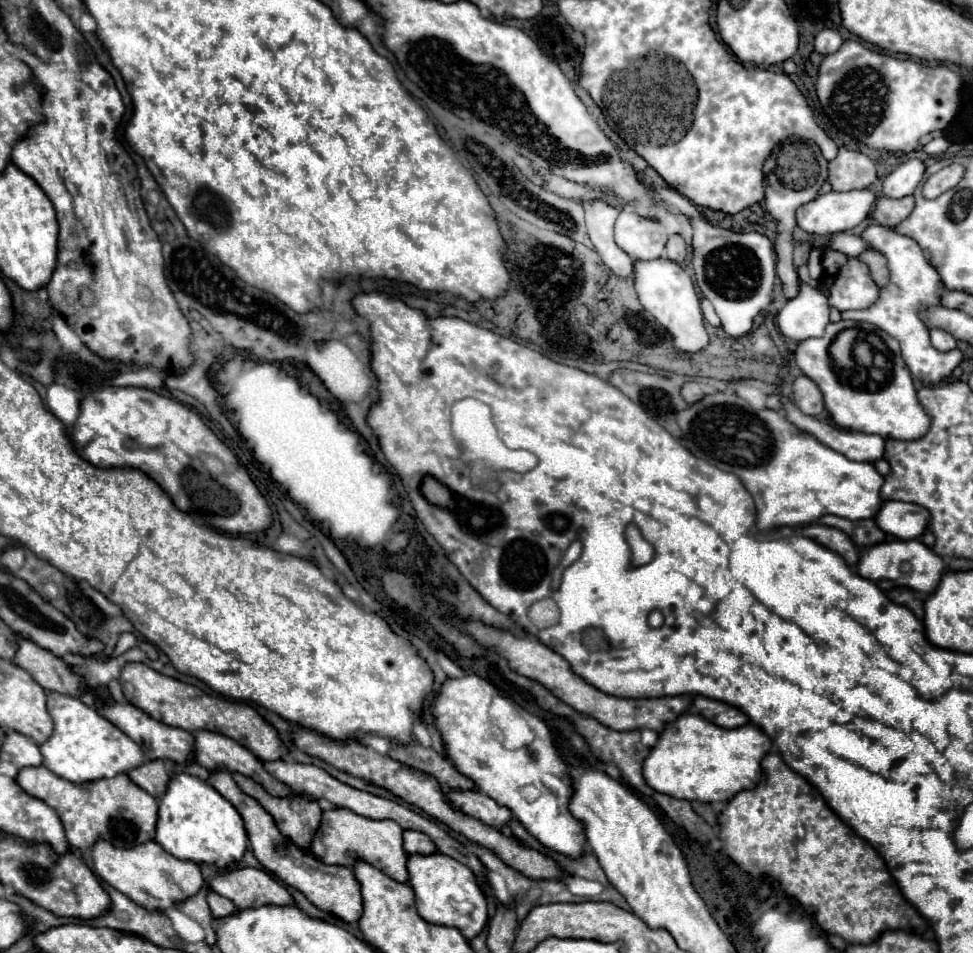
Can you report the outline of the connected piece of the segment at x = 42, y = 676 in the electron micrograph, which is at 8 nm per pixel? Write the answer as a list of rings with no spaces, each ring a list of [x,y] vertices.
[[[16,635],[16,637],[18,637],[18,649],[16,649],[14,663],[24,671],[28,671],[38,685],[72,697],[86,693],[80,687],[78,677],[70,671],[70,667],[60,657],[52,655],[42,647],[36,647],[36,643],[32,643],[30,639],[24,639],[22,635]]]

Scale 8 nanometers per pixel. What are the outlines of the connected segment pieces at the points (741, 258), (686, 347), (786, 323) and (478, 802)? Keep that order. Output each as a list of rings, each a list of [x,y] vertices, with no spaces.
[[[690,217],[690,223],[694,229],[694,279],[702,295],[712,301],[726,335],[742,337],[752,329],[754,317],[772,303],[776,277],[774,243],[762,233],[734,233],[706,219]]]
[[[670,259],[634,261],[634,287],[640,303],[648,313],[652,313],[662,327],[674,337],[674,347],[678,351],[700,351],[708,345],[708,333],[704,329],[704,317],[700,311],[700,295],[696,291],[694,279]]]
[[[802,285],[800,295],[790,299],[776,315],[780,331],[792,341],[822,337],[824,327],[830,323],[828,299],[814,287]]]
[[[446,791],[446,797],[452,801],[452,805],[462,811],[468,817],[474,817],[478,821],[482,821],[484,825],[502,829],[510,819],[510,811],[502,805],[496,805],[494,799],[490,799],[488,795],[480,793],[480,791]]]

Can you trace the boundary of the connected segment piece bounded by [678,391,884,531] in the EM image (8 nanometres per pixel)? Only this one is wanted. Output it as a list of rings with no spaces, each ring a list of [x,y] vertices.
[[[732,391],[708,395],[702,401],[690,405],[678,413],[678,425],[682,427],[682,445],[690,449],[696,457],[708,461],[710,465],[736,473],[744,487],[752,493],[756,503],[756,525],[758,529],[774,527],[802,527],[804,523],[814,523],[822,515],[838,515],[852,521],[874,517],[880,507],[880,487],[884,477],[876,471],[872,463],[856,463],[842,453],[826,447],[814,435],[800,435],[782,413],[770,409],[754,409],[744,399]]]

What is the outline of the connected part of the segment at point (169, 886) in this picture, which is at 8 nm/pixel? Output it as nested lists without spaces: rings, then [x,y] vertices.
[[[98,839],[92,845],[94,871],[108,885],[128,895],[136,903],[148,909],[166,909],[174,907],[178,901],[184,901],[190,895],[196,895],[202,887],[202,873],[196,863],[188,863],[168,855],[156,841],[132,843],[132,845],[114,845],[106,839]]]

